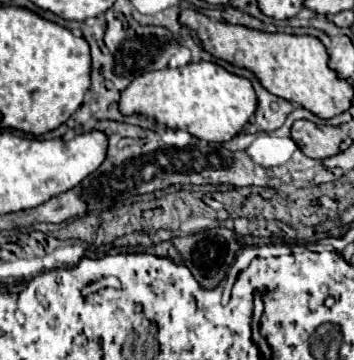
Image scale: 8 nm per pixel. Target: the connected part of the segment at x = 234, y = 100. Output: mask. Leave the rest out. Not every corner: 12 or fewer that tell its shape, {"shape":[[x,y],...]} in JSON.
{"shape":[[213,61],[143,73],[121,91],[145,115],[213,143],[257,111],[251,81]]}

